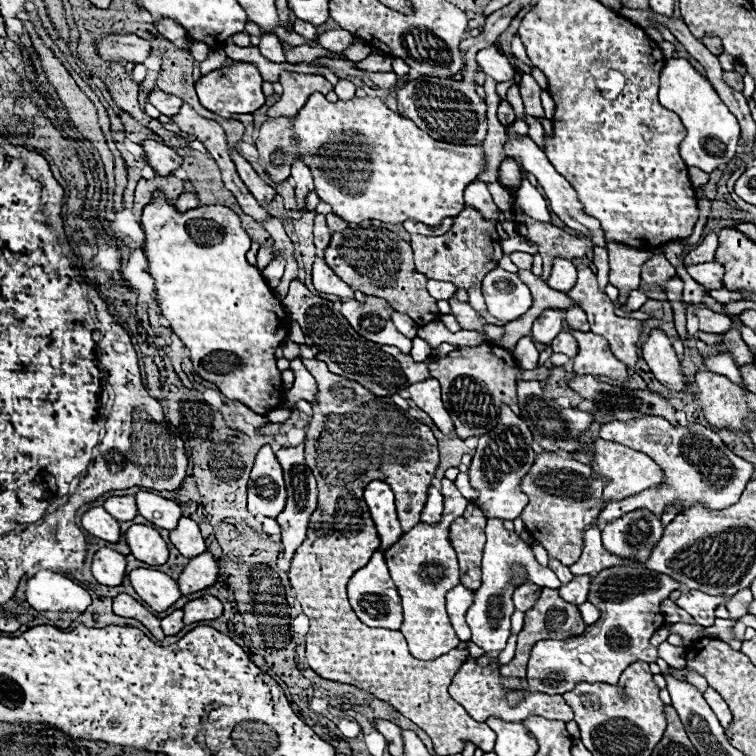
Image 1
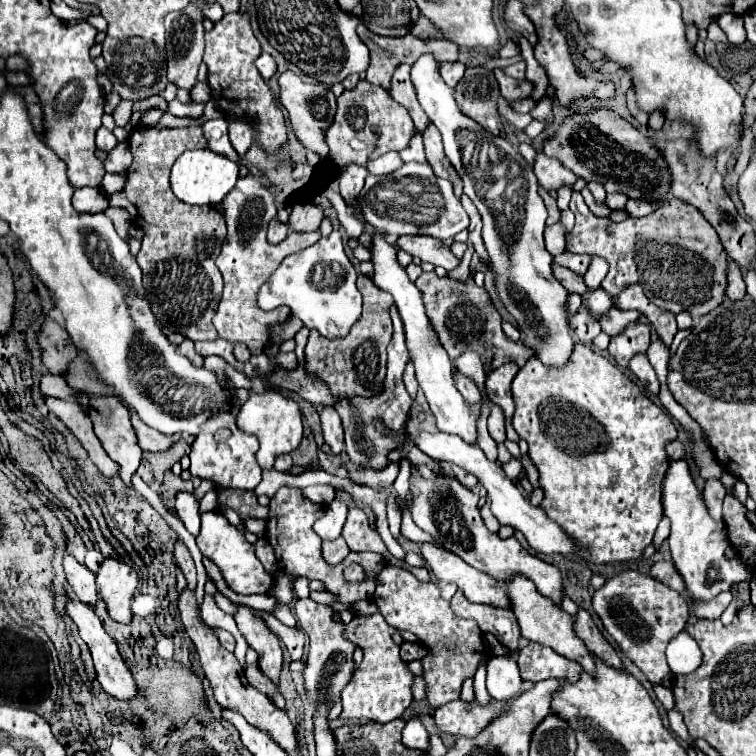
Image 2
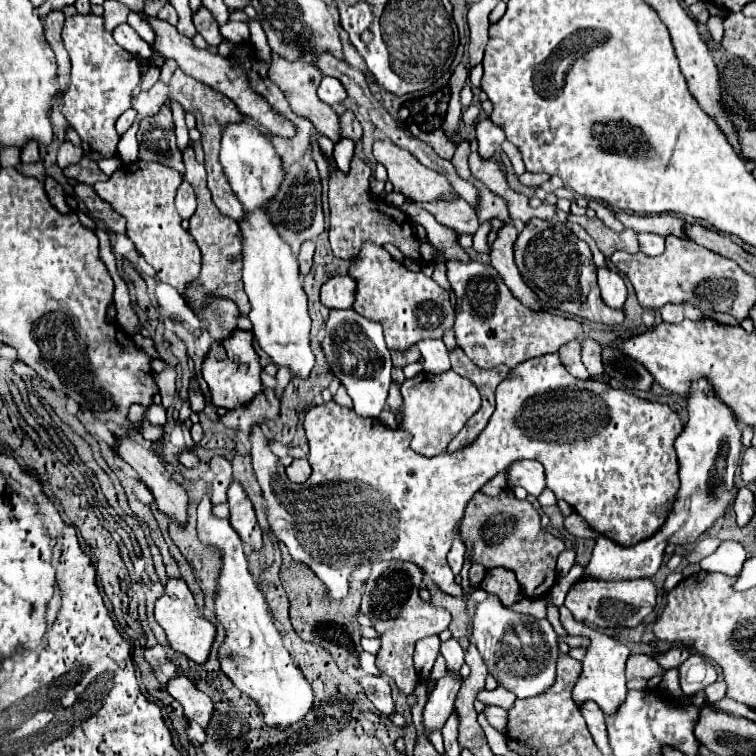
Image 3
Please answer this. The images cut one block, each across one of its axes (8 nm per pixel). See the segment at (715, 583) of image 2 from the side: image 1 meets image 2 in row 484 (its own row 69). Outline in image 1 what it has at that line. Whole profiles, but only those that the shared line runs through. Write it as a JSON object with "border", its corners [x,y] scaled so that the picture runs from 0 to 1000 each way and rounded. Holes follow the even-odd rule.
{"border":[[[889,77],[873,98],[873,138],[894,148],[907,169],[907,183],[899,188],[899,206],[907,220],[921,220],[931,228],[944,228],[950,220],[971,209],[979,185],[979,164],[952,132],[942,111],[921,95],[907,77]]]}

